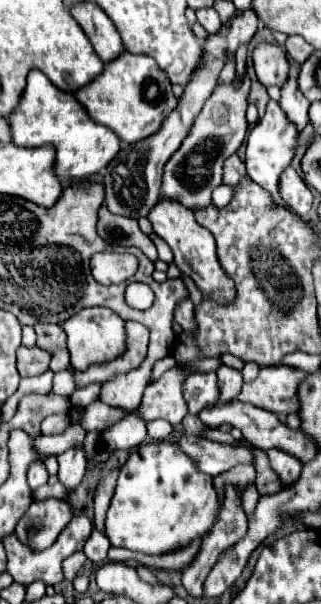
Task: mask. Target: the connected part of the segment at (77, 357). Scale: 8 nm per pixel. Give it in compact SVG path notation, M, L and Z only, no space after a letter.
M91 307L83 309L71 319L63 323L63 329L67 333L67 345L71 353L71 367L77 371L87 371L91 365L109 363L117 357L121 357L127 349L127 333L125 333L125 321L111 309L105 307Z

